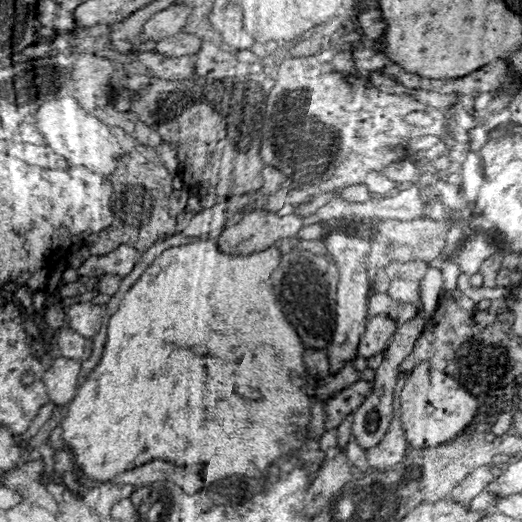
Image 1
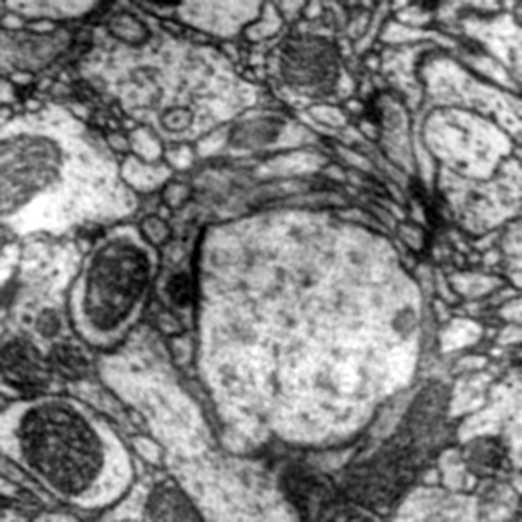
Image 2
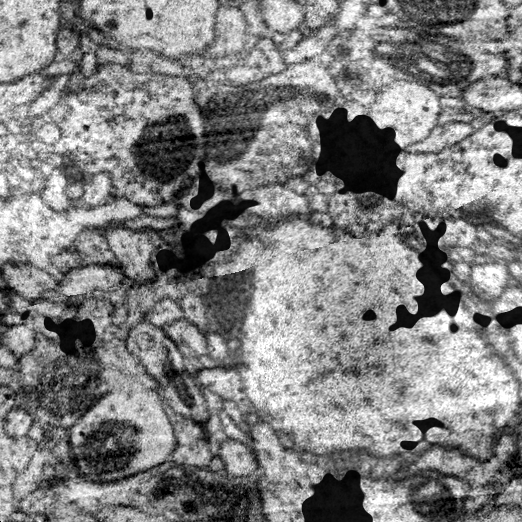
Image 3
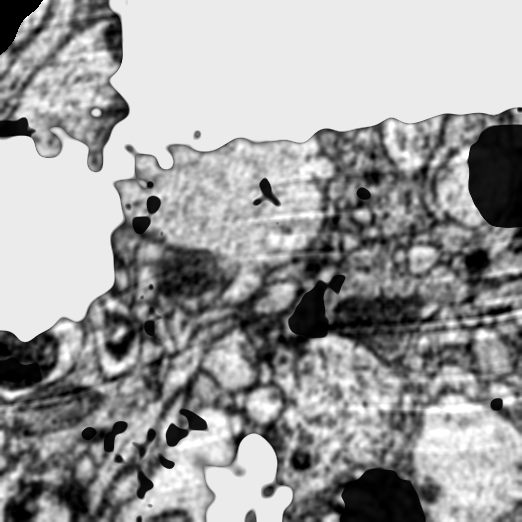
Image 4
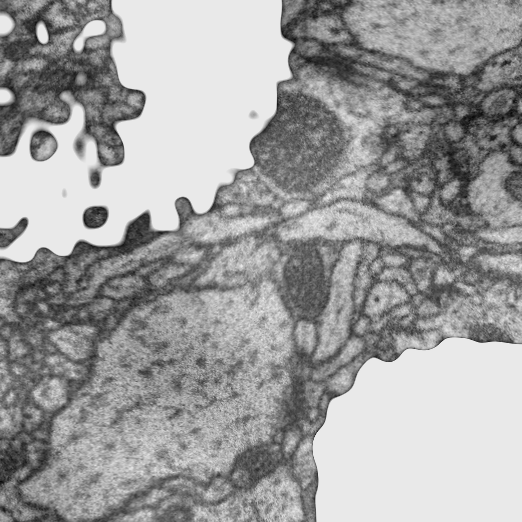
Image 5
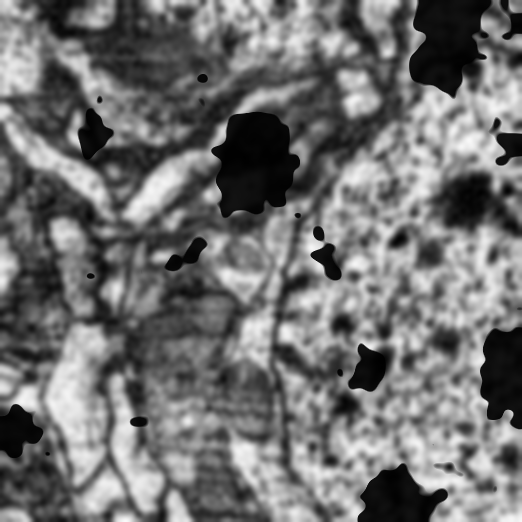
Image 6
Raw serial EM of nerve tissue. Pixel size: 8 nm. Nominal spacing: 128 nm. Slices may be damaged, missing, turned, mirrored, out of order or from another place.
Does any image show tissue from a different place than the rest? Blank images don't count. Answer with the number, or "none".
6

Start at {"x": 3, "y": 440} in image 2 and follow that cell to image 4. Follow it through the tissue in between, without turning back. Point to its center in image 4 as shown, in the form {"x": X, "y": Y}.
{"x": 42, "y": 347}

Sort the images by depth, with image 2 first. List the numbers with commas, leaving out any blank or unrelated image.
2, 4, 3, 1, 5

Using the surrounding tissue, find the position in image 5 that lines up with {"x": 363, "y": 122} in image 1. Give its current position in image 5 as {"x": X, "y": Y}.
{"x": 352, "y": 107}

